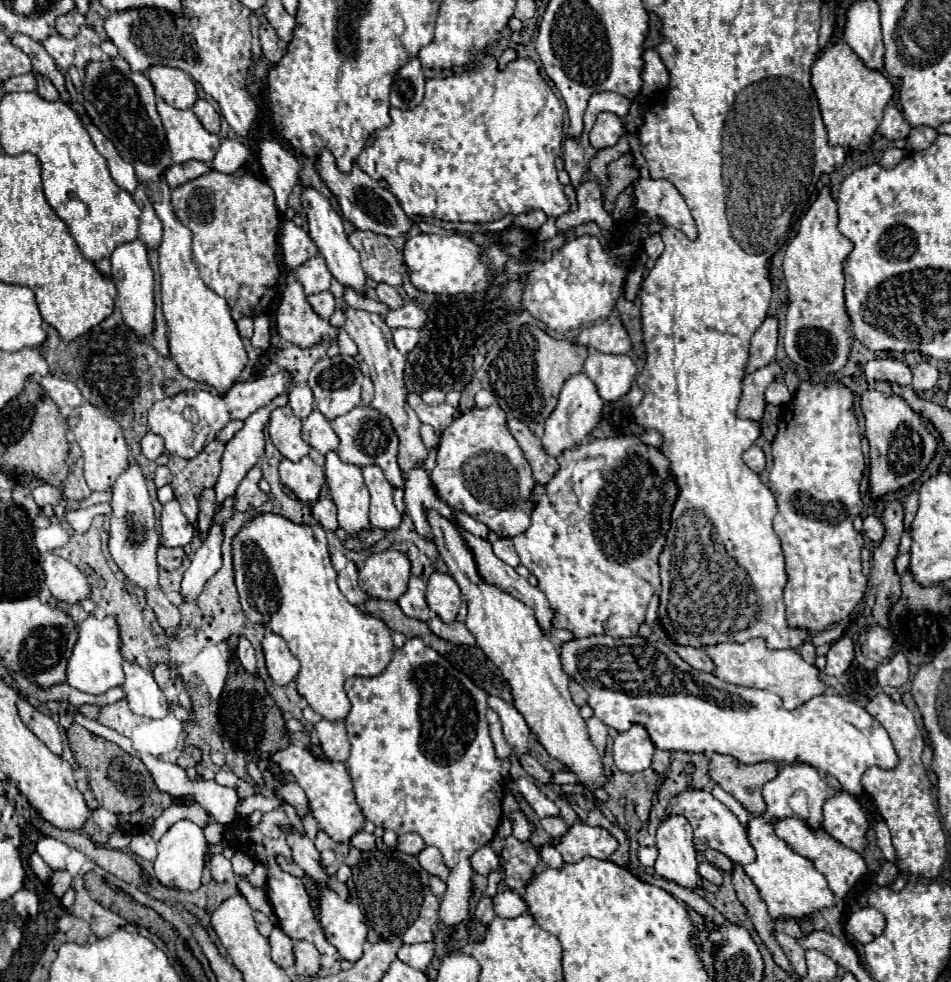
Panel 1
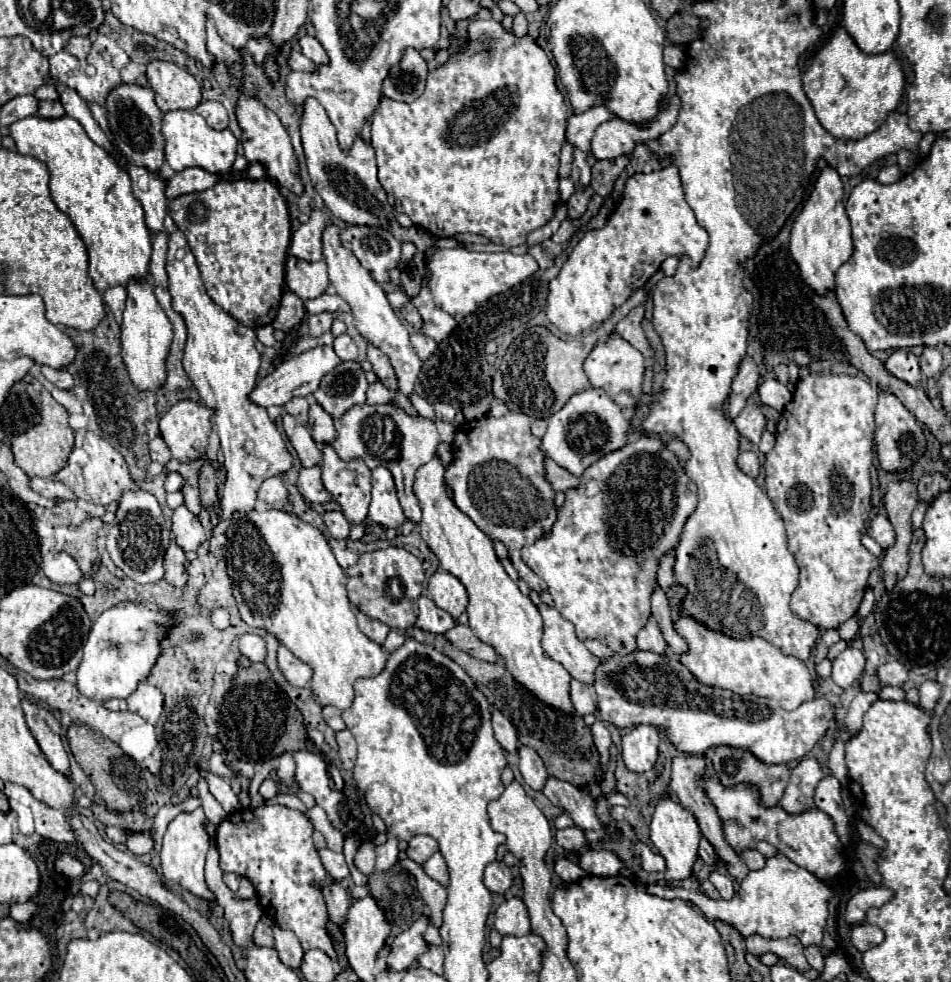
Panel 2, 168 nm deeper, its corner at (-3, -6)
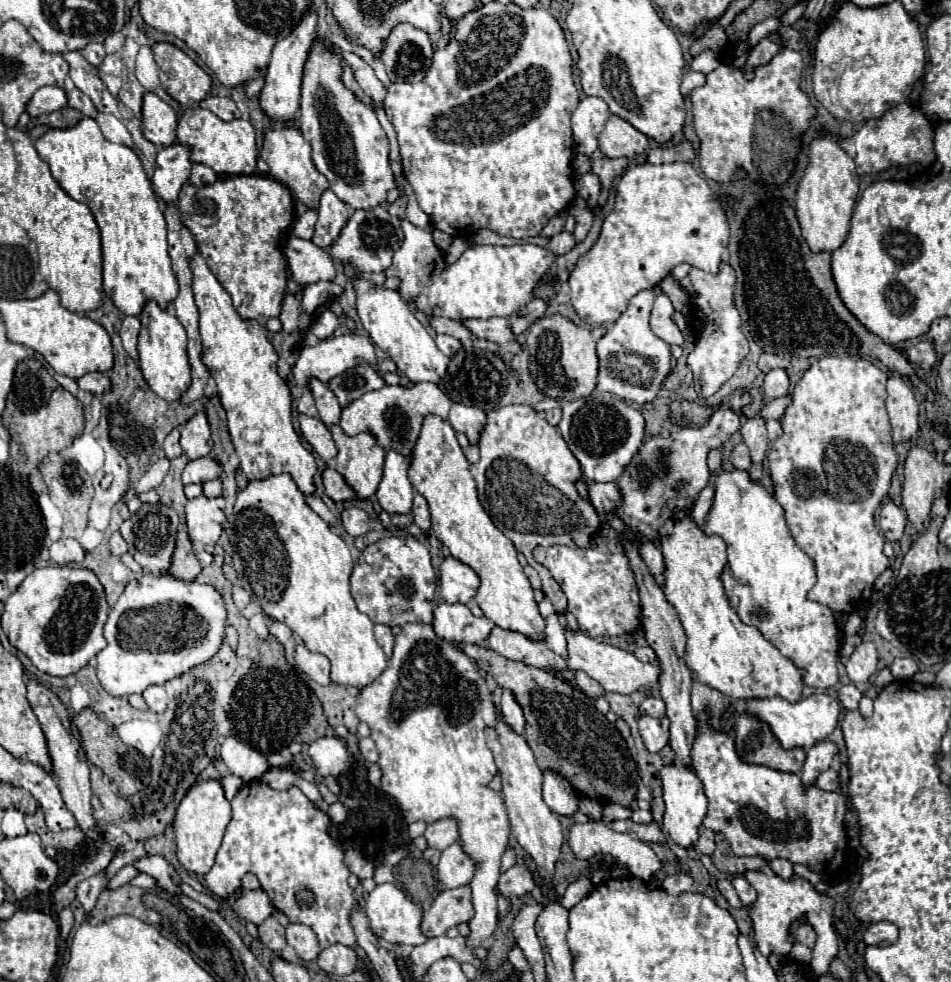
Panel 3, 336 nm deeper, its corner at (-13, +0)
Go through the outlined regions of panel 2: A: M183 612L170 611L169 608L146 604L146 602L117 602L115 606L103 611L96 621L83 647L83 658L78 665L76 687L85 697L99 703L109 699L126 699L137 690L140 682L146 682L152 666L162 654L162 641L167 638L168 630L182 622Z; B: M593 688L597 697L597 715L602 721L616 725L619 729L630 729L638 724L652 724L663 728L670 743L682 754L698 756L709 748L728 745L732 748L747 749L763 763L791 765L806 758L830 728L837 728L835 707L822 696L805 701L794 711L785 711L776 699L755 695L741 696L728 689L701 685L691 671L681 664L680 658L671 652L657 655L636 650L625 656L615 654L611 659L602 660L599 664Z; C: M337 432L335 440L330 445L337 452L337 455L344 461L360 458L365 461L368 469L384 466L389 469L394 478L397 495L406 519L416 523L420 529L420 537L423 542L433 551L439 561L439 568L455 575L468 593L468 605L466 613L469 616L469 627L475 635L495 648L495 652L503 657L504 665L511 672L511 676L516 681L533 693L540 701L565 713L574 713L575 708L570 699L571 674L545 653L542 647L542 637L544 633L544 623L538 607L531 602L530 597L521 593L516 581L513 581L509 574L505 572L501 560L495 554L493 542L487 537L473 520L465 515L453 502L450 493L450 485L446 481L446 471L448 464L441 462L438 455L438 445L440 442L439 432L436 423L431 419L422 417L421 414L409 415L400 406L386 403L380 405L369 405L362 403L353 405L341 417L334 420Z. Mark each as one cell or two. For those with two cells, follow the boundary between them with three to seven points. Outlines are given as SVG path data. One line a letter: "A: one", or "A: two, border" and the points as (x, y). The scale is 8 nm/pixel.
A: one
B: one
C: two, border (437, 452), (414, 473), (412, 488), (421, 512), (421, 518), (417, 525)

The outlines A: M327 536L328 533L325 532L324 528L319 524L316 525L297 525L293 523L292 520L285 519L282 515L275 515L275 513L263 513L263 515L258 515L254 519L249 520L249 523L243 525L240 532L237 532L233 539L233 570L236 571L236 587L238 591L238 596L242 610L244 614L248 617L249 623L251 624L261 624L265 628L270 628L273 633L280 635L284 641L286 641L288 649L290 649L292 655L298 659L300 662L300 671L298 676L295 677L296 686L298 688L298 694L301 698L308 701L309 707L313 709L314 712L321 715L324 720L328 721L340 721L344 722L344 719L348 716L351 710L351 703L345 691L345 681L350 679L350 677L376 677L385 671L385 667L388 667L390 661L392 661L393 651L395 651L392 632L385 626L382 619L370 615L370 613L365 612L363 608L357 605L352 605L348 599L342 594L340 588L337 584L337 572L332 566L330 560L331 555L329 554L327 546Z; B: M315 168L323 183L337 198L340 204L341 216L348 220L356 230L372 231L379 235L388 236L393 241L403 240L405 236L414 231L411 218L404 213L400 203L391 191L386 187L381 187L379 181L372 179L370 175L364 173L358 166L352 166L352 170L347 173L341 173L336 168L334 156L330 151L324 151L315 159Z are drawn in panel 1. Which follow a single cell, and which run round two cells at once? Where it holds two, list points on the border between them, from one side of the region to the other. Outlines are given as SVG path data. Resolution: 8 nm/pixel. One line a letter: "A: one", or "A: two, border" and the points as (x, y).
A: one
B: one

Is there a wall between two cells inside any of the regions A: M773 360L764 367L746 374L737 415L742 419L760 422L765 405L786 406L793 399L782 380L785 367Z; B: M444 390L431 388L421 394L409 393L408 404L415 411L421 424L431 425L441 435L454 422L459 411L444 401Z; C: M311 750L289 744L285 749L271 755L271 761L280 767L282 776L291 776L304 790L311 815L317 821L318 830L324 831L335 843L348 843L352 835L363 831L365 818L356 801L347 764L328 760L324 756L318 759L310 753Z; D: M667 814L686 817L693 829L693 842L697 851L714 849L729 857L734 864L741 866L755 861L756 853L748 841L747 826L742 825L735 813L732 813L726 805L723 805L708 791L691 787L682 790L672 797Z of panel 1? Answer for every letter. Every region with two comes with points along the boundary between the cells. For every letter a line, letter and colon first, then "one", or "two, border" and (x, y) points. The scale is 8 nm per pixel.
A: two, border (781, 379), (775, 379), (765, 389), (764, 400), (767, 403)
B: two, border (420, 394), (421, 399), (428, 404), (434, 405), (444, 402)
C: one
D: one

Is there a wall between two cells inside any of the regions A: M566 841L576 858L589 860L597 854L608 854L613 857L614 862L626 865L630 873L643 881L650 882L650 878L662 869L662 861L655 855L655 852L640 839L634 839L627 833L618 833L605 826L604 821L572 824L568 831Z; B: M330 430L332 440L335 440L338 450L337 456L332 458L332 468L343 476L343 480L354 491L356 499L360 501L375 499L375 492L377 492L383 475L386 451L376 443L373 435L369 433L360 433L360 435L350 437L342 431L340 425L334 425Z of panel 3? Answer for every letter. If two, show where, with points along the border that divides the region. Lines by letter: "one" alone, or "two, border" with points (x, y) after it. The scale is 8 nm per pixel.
A: one
B: one

